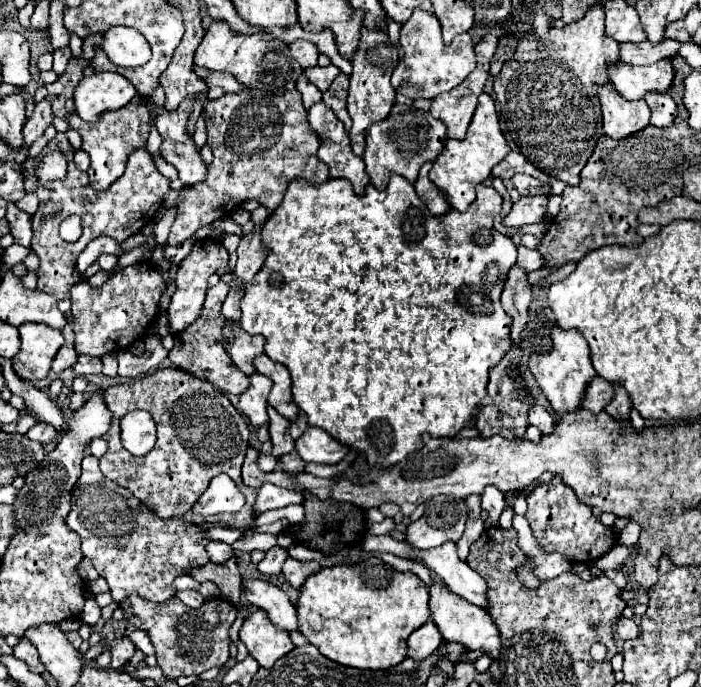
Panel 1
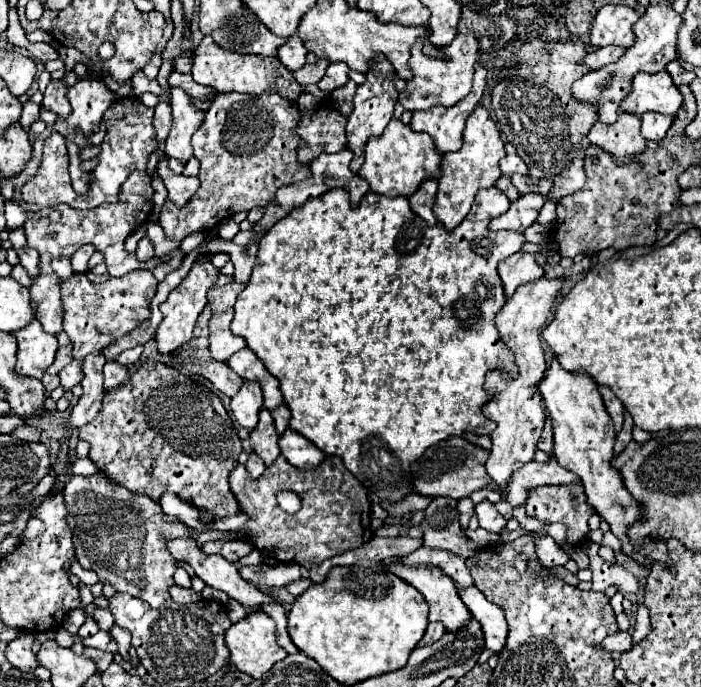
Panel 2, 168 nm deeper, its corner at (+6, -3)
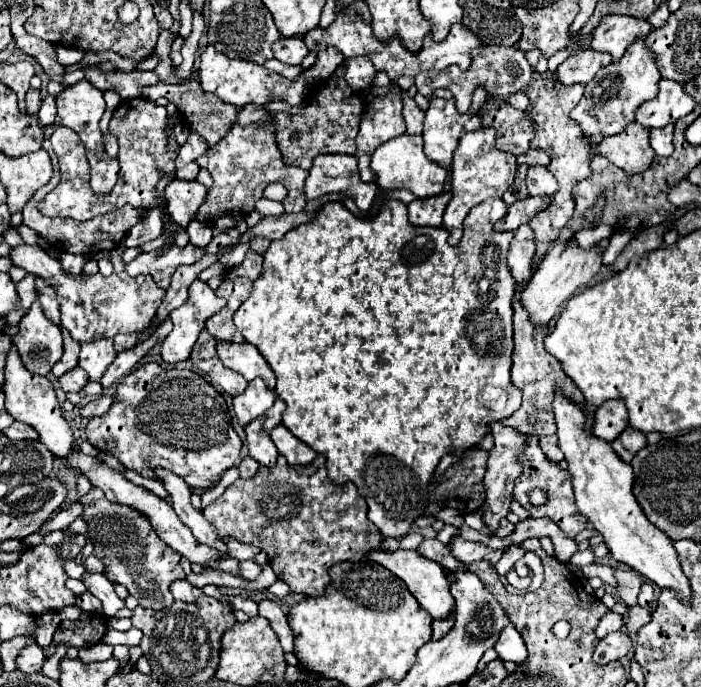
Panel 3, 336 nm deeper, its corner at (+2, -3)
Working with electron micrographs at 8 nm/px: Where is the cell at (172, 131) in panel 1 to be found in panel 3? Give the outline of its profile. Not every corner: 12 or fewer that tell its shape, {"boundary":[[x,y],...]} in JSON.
{"boundary":[[173,179],[165,189],[171,219],[187,229],[205,201],[197,181]]}

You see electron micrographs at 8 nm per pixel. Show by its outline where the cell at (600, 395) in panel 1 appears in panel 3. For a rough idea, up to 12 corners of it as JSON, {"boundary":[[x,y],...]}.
{"boundary":[[621,401],[595,411],[595,437],[611,443],[627,427]]}

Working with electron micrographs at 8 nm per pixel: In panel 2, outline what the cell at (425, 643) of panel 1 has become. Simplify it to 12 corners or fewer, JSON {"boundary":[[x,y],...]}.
{"boundary":[[429,623],[419,647],[433,645],[445,633],[443,623]]}

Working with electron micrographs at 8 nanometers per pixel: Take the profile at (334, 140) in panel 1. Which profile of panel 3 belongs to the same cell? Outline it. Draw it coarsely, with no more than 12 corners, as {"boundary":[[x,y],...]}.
{"boundary":[[319,155],[307,201],[329,193],[367,213],[379,187],[363,183],[353,155]]}

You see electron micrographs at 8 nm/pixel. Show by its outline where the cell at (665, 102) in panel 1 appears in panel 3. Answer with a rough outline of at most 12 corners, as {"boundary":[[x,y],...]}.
{"boundary":[[673,125],[651,129],[651,147],[657,155],[673,153]]}

